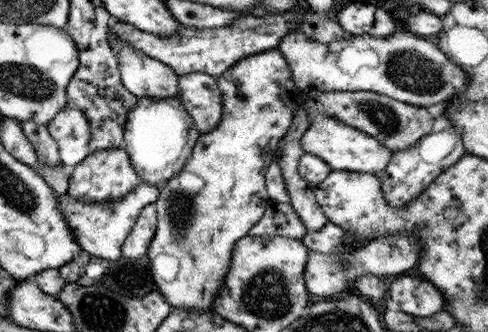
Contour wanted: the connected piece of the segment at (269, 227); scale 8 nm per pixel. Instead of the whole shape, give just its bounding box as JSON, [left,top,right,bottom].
[247,202,308,240]

